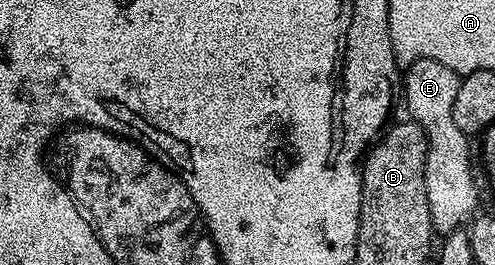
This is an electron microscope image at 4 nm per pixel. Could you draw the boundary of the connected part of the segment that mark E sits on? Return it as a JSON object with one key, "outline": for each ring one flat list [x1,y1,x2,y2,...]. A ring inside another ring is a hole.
{"outline":[[420,59,408,64,405,71,405,107,409,110,408,118,417,123,427,137,427,157,425,158,425,192,427,193,427,209,431,209,431,225,438,236,450,235,453,231,464,228,474,218,477,207,479,189,475,181,471,181,471,169,475,159,469,156,470,136,455,125,455,117,451,117,451,109,455,109,455,93,459,93,462,76,455,69,447,69,439,61]]}

